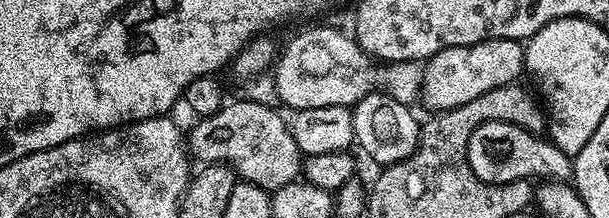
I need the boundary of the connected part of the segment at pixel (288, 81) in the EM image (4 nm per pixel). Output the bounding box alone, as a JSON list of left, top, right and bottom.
[274,28,424,110]

